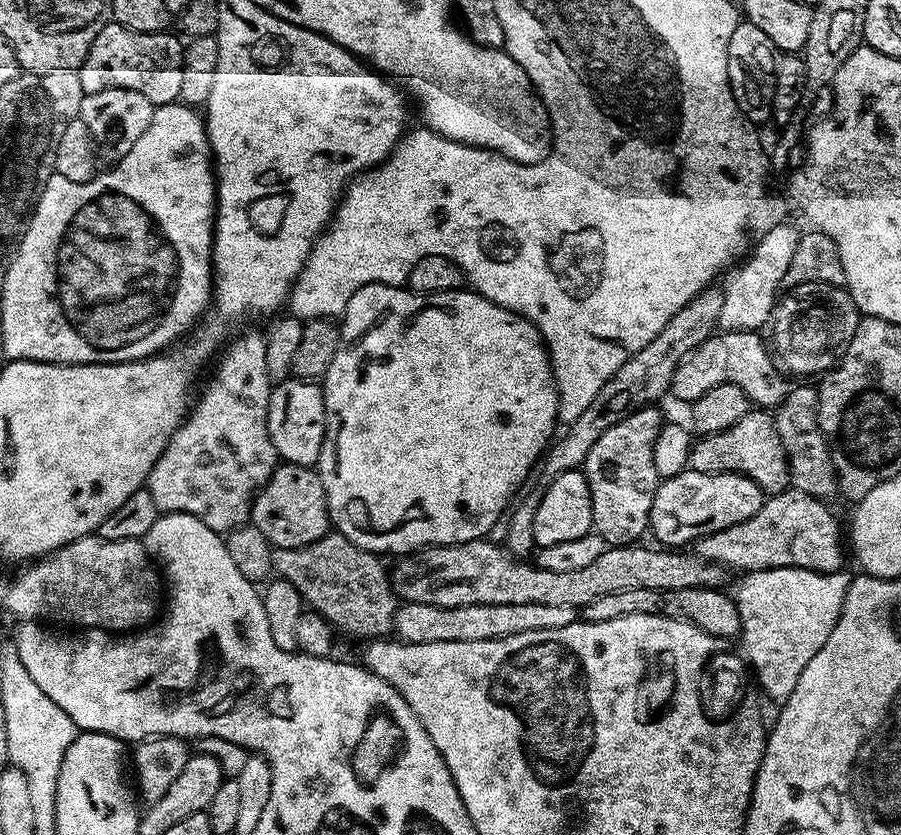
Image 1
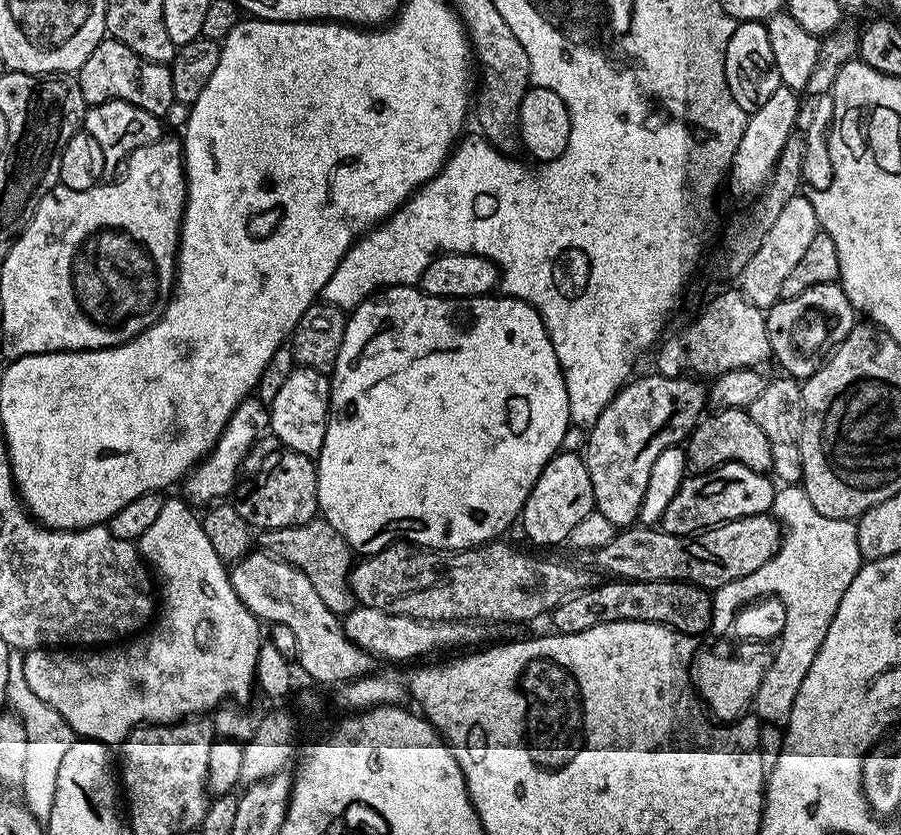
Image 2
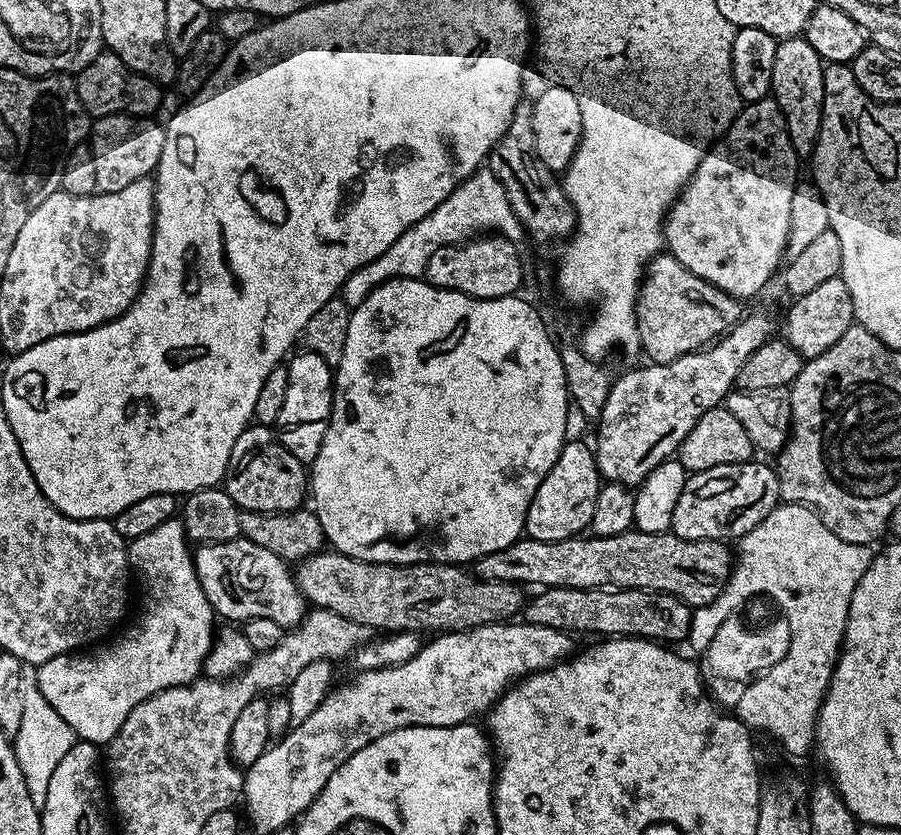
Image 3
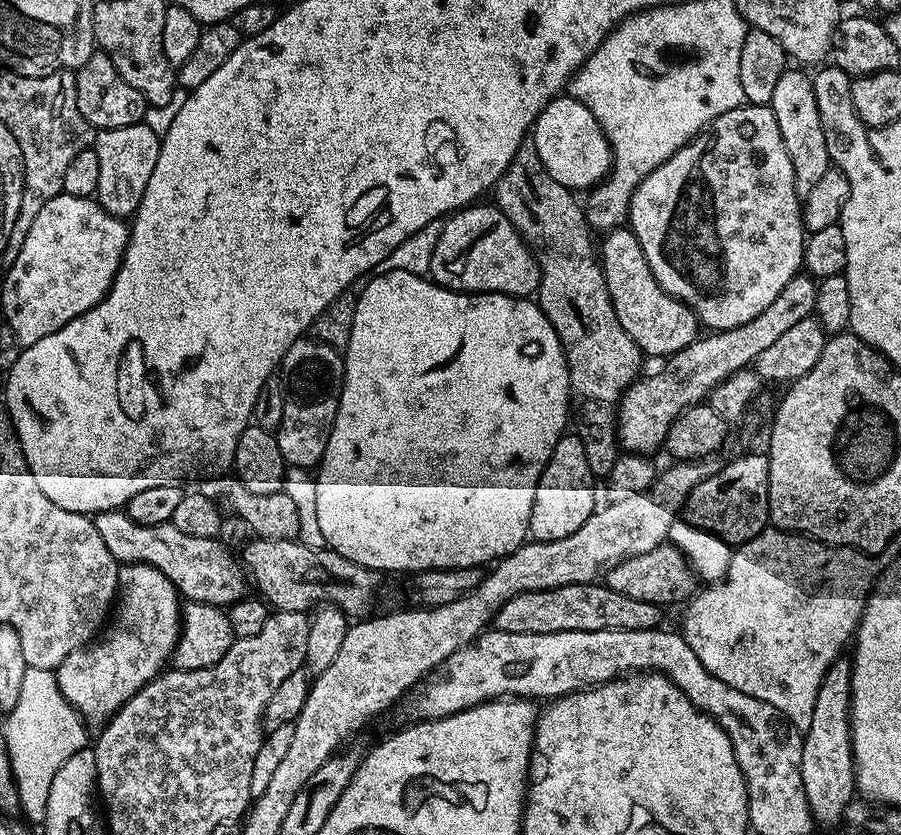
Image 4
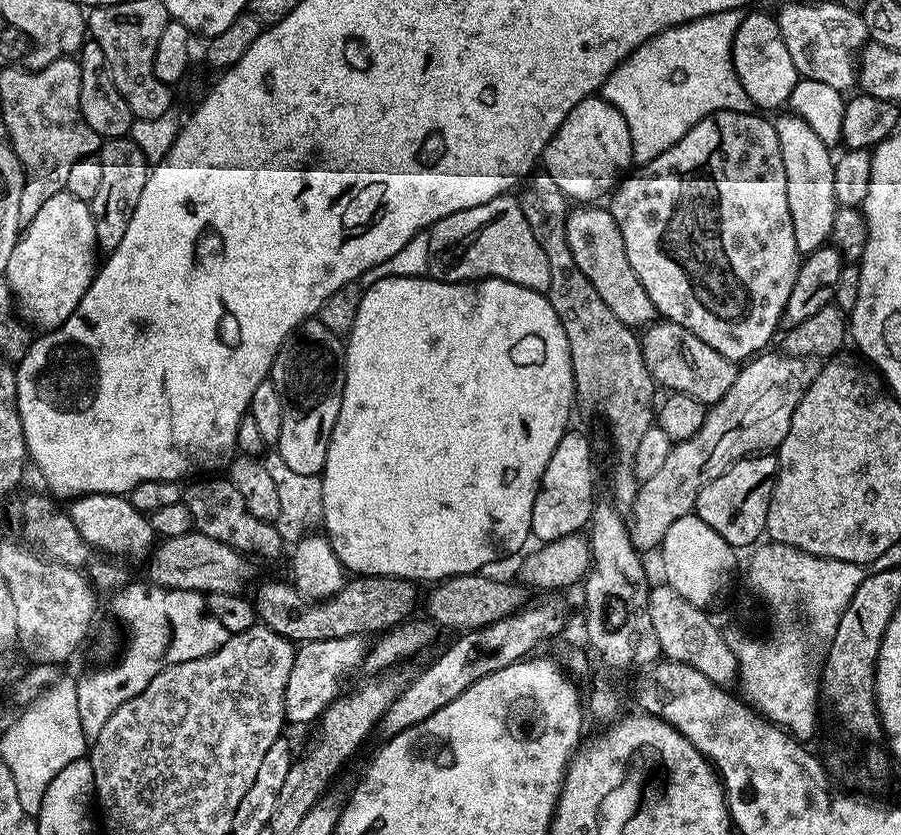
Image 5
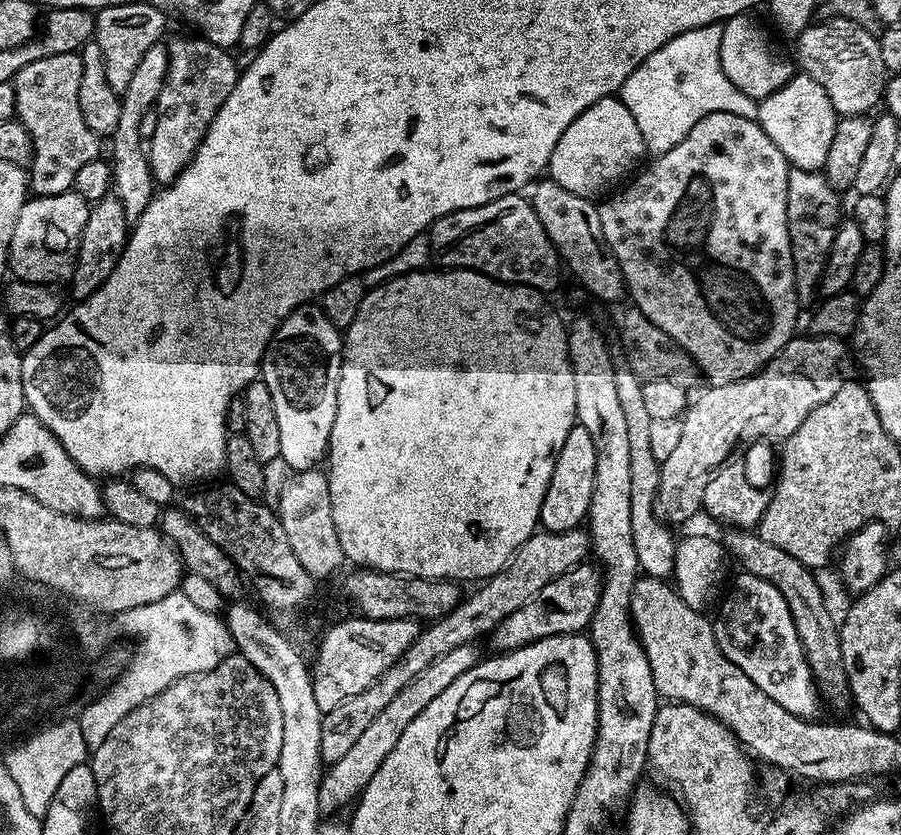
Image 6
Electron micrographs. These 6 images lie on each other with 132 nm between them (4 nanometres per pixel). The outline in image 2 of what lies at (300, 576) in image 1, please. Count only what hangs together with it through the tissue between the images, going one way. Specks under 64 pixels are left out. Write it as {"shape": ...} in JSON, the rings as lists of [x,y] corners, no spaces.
{"shape":[[[323,518],[306,522],[302,526],[286,526],[278,530],[263,529],[258,536],[258,544],[269,556],[276,556],[282,562],[302,570],[310,578],[318,598],[330,606],[330,610],[343,618],[357,607],[356,596],[352,592],[352,569],[354,553],[348,544]]]}

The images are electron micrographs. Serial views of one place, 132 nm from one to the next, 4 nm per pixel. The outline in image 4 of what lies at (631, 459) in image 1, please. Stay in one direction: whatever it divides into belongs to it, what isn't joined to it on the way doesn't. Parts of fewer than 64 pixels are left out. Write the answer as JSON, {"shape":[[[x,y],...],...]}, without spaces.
{"shape":[[[798,274],[786,282],[786,290],[750,322],[725,332],[701,335],[690,346],[667,357],[664,372],[641,375],[624,392],[616,421],[618,443],[628,454],[652,454],[663,445],[670,426],[690,406],[707,401],[709,394],[730,374],[755,365],[758,354],[766,350],[798,322],[809,319],[816,311],[817,281],[807,274]]]}

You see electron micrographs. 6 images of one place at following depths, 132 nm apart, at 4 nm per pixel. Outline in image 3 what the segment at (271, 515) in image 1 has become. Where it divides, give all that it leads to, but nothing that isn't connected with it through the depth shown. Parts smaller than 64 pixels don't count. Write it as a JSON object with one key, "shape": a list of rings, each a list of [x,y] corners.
{"shape":[[[253,423],[234,442],[222,487],[245,512],[293,512],[309,495],[310,476],[305,464],[280,444],[271,427]]]}

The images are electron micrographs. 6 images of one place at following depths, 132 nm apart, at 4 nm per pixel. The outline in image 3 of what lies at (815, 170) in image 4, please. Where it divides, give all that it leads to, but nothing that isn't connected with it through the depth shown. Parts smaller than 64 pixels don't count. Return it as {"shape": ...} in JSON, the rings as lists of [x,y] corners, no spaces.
{"shape":[[[803,35],[791,36],[788,40],[777,43],[774,50],[774,70],[772,71],[771,99],[782,110],[786,118],[786,130],[790,134],[790,146],[794,146],[797,157],[808,158],[816,151],[816,140],[820,137],[820,123],[822,122],[822,110],[824,109],[824,70],[825,61],[820,59],[818,50],[810,46],[810,42]]]}

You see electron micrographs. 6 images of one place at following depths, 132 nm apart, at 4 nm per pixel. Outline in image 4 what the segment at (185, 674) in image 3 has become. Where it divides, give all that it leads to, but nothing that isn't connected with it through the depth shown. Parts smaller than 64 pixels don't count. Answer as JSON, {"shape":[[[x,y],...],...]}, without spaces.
{"shape":[[[120,564],[118,603],[115,605],[114,615],[95,639],[83,648],[74,650],[74,654],[66,654],[66,658],[62,658],[62,662],[54,670],[58,690],[62,690],[66,702],[70,702],[70,706],[74,706],[85,721],[93,720],[96,726],[103,725],[116,715],[117,710],[127,700],[134,698],[134,694],[141,692],[165,671],[167,664],[164,663],[174,656],[181,635],[182,597],[170,582],[170,578],[166,578],[162,570],[149,564]]]}

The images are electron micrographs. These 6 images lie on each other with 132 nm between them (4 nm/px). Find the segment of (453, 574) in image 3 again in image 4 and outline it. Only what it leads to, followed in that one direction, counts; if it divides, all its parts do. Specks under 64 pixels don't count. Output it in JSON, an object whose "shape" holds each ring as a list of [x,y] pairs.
{"shape":[[[249,539],[242,552],[244,571],[261,597],[275,611],[311,613],[314,606],[332,604],[349,618],[364,618],[373,611],[376,591],[380,588],[381,573],[373,568],[358,566],[327,546],[311,548],[295,540]]]}

